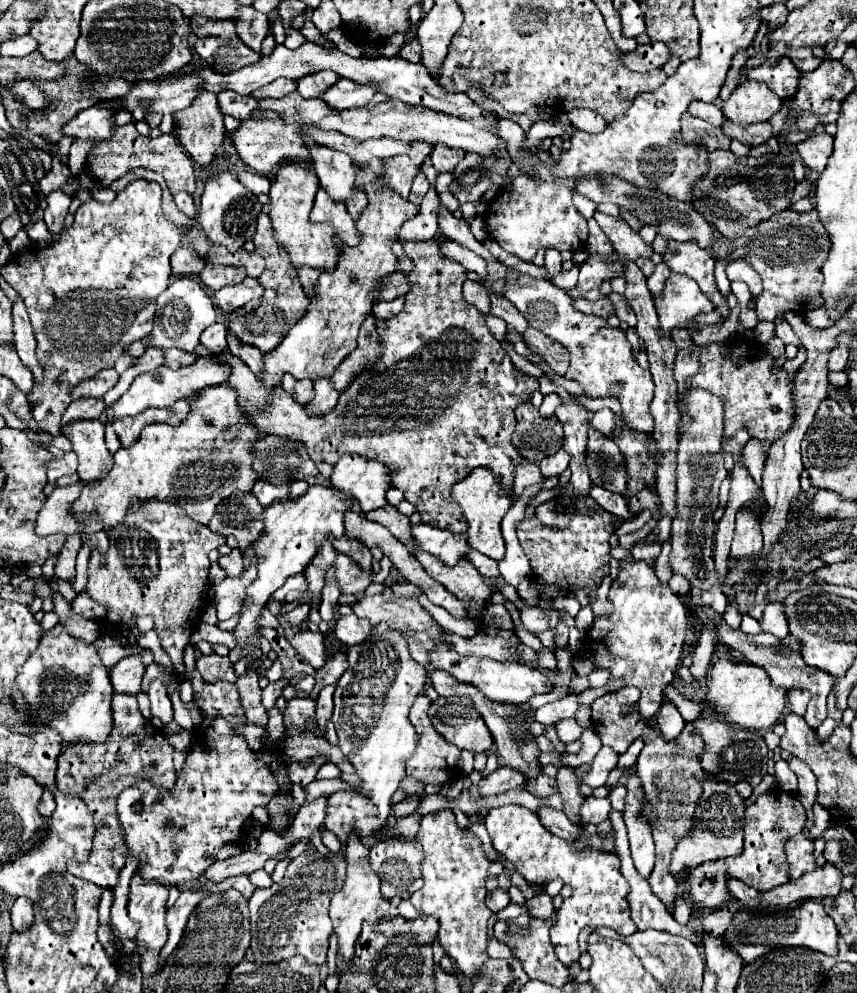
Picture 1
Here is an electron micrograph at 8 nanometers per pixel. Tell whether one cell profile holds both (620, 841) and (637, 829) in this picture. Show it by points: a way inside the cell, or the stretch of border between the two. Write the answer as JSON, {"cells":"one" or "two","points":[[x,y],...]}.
{"cells":"two","points":[[623,813],[623,819],[627,828],[627,837],[629,840],[629,847],[634,866],[636,867],[638,874],[642,878],[647,879]]}

